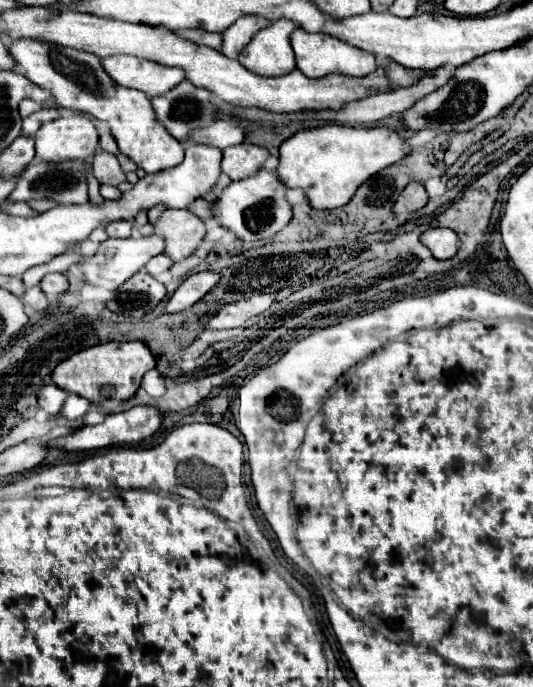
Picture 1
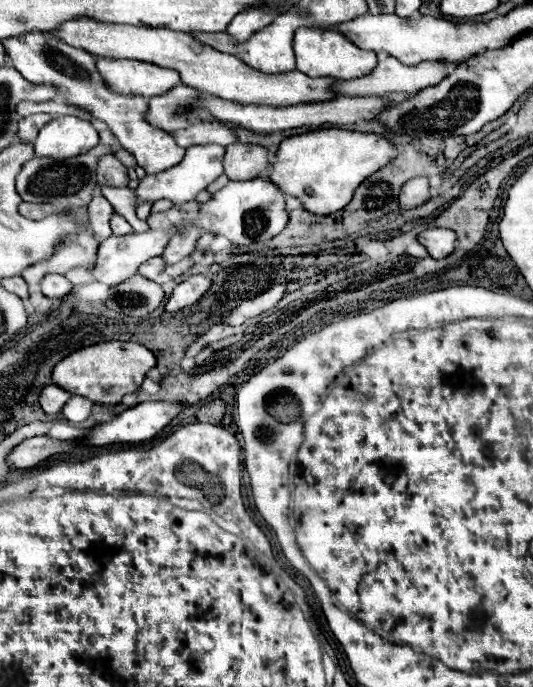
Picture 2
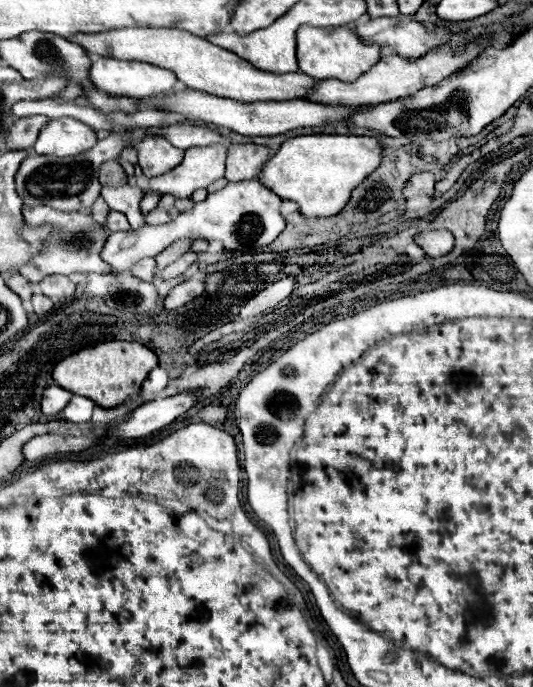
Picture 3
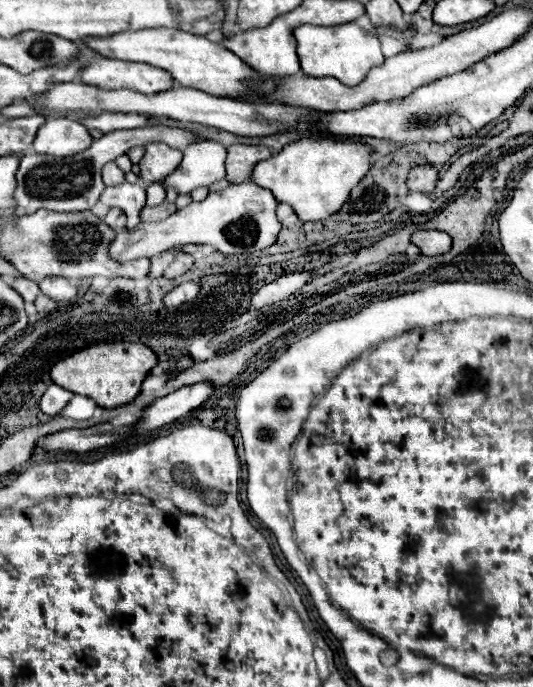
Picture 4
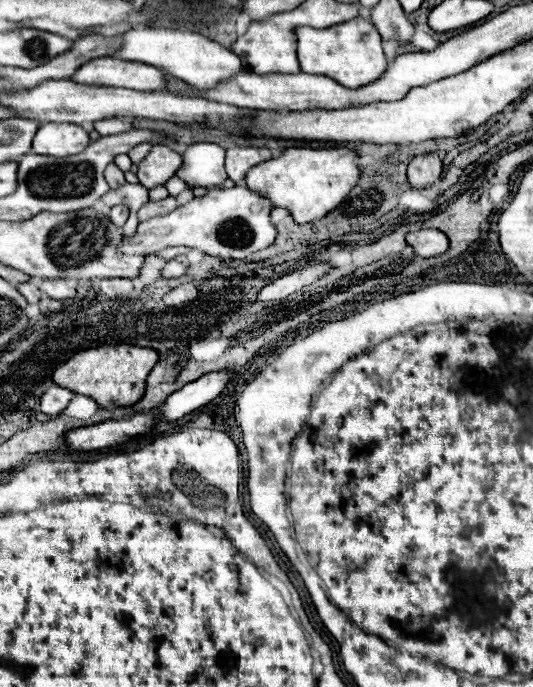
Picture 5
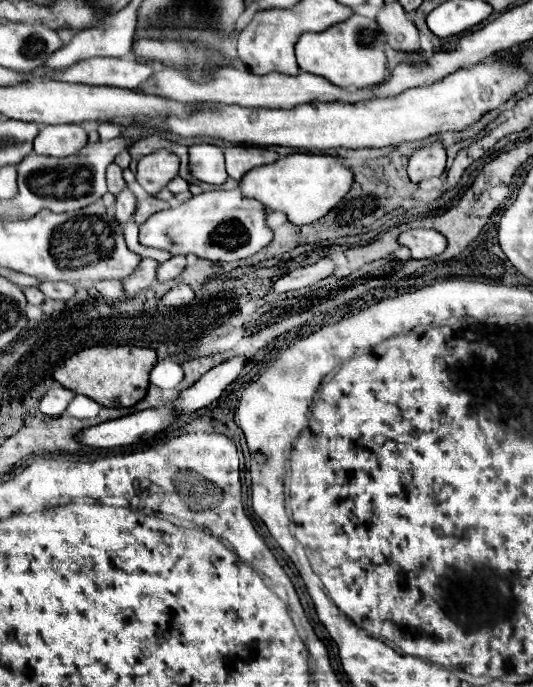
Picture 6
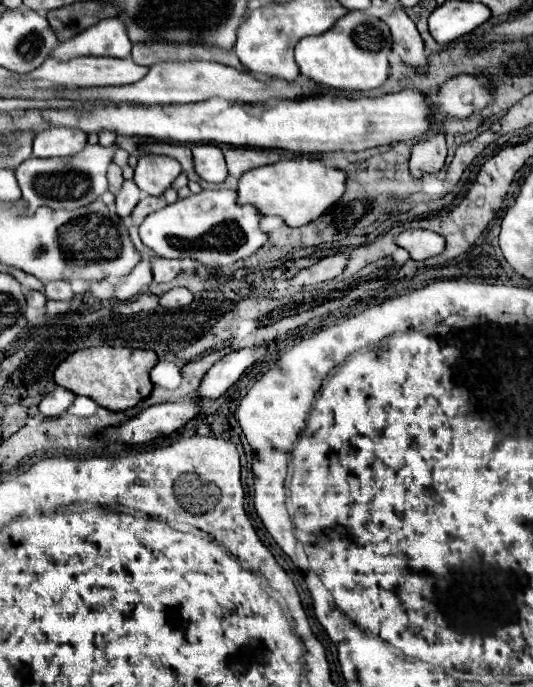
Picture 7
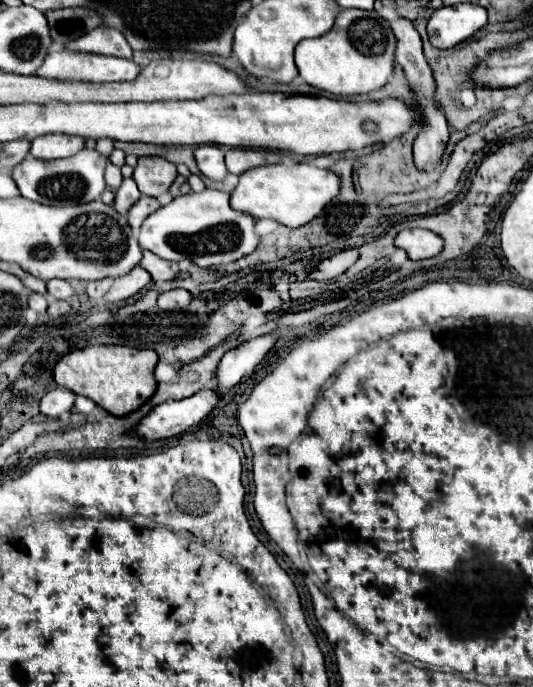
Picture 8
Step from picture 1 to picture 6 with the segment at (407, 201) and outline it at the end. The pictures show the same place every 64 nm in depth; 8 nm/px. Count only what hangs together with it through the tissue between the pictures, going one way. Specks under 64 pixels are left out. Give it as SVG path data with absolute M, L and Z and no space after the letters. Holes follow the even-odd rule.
M434 142L430 146L418 148L410 156L408 164L408 176L412 182L422 182L432 176L440 176L446 168L446 150L440 142Z

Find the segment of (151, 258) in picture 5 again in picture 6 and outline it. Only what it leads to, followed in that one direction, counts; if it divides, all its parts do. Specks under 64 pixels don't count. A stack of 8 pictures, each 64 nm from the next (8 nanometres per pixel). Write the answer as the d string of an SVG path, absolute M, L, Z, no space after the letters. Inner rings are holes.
M143 258L138 264L136 272L122 282L124 294L126 296L134 296L136 292L146 290L156 280L156 268L158 268L158 261L151 258Z

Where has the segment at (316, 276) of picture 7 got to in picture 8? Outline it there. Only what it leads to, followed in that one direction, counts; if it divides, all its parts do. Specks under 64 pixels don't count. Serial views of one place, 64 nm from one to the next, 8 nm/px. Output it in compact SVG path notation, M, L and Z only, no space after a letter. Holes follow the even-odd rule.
M350 248L350 250L344 250L340 254L334 254L332 258L326 258L326 260L322 260L316 266L316 270L312 270L308 274L308 280L330 280L330 278L336 278L336 276L344 274L356 260L358 260L358 250L356 248Z

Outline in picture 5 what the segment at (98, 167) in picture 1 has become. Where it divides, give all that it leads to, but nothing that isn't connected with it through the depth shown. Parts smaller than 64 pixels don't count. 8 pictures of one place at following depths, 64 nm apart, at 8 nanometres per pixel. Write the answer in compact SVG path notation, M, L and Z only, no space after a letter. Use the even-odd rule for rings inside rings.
M108 164L104 176L106 176L106 182L110 184L112 190L116 190L116 188L120 188L120 186L126 184L126 180L124 180L124 172L122 172L116 164Z

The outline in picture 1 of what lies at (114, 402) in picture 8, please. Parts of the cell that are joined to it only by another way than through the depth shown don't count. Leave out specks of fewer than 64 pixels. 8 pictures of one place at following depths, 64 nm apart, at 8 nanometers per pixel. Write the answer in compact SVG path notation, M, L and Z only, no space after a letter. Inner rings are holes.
M106 342L106 344L76 352L68 360L60 362L52 372L52 380L58 388L78 394L82 398L88 398L94 404L104 400L128 400L140 388L140 380L144 372L152 370L154 366L156 366L156 360L144 342L126 342L126 344Z

